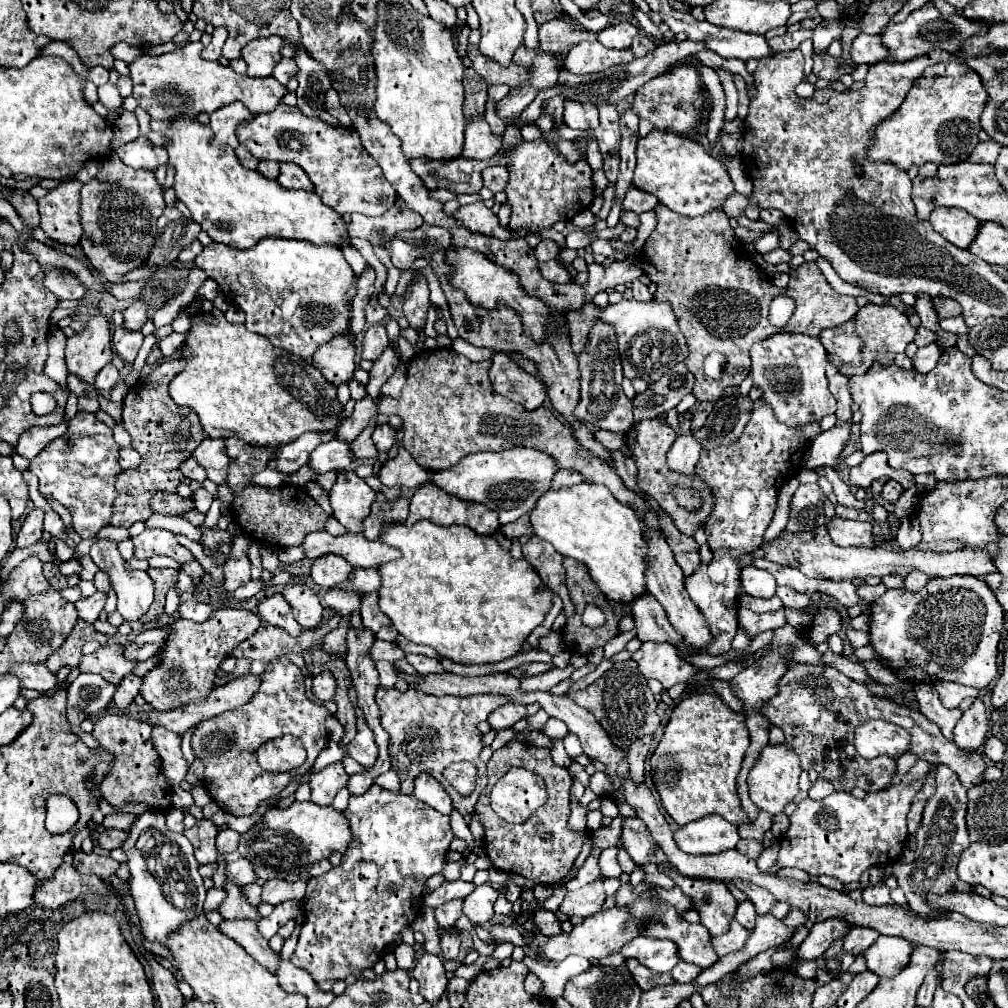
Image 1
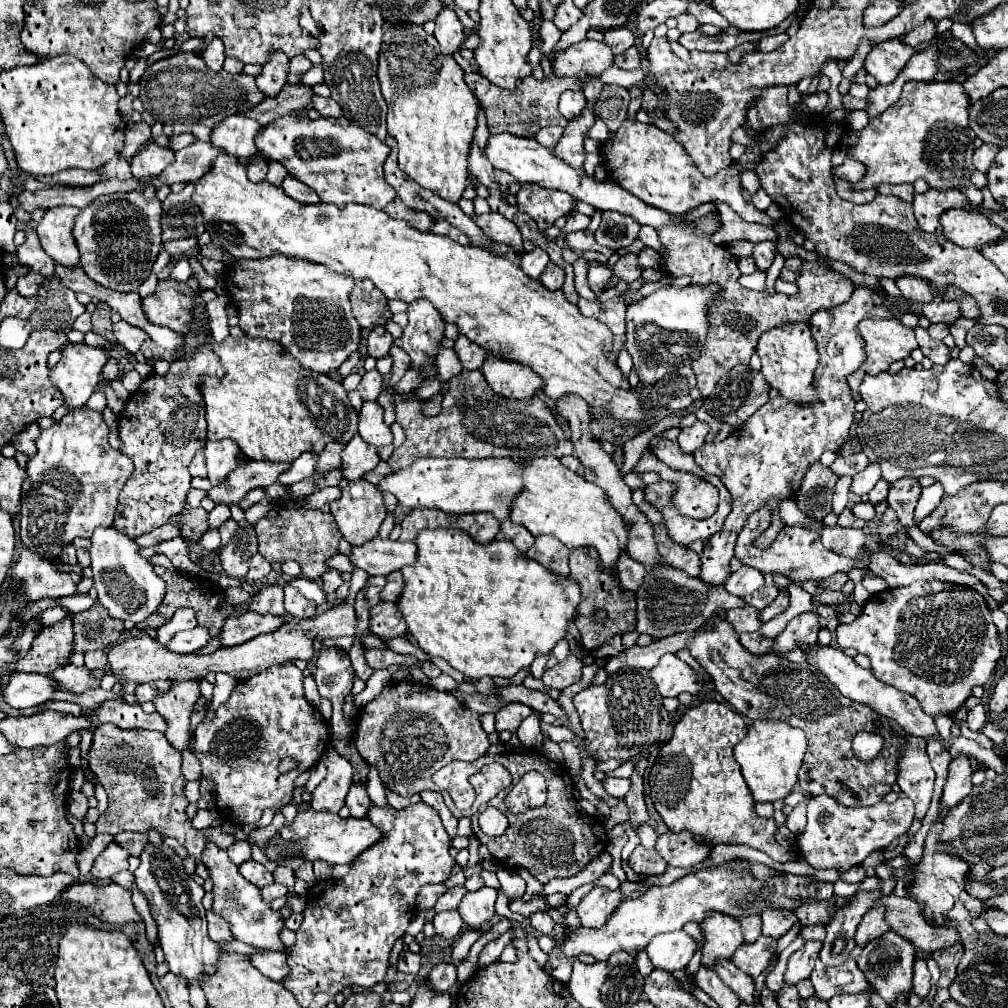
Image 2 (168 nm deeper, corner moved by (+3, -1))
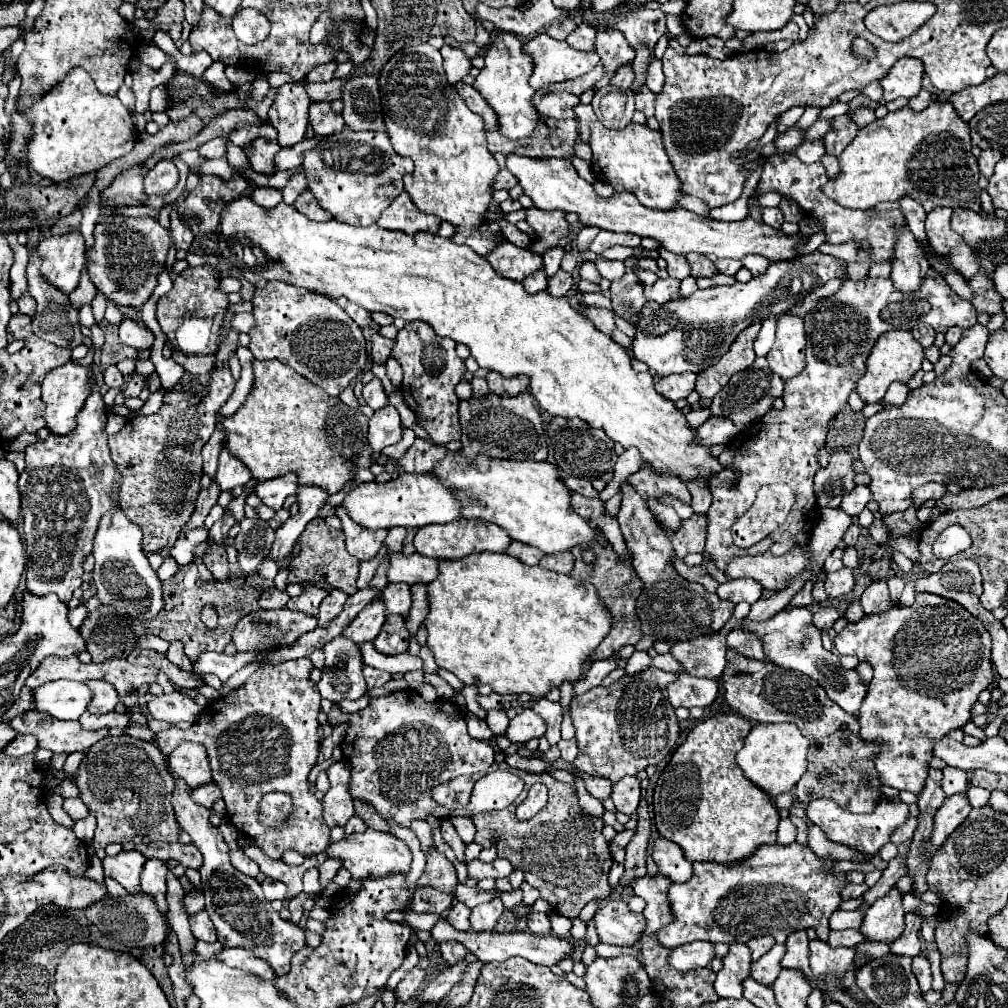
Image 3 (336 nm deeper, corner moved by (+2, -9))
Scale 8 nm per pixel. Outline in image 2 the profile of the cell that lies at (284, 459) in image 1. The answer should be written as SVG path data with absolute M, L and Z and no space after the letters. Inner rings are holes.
M247 461L241 463L219 487L209 491L209 497L215 503L237 505L245 497L247 491L257 487L267 487L277 481L277 477L287 469L287 463L271 463L271 461Z

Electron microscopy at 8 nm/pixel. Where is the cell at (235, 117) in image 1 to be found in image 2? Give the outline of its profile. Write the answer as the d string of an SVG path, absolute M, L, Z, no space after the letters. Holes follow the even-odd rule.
M231 115L215 127L211 135L211 143L215 147L225 149L233 157L253 157L257 153L255 135L261 129L263 127L251 117Z

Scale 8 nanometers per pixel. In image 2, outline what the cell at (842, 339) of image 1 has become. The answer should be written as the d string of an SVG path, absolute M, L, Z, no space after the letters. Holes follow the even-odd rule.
M857 285L851 299L845 301L845 305L813 313L809 327L819 351L819 367L815 369L815 379L813 379L817 389L817 401L813 401L813 405L793 405L793 401L785 401L783 397L771 399L755 415L751 415L741 429L735 429L725 441L703 445L693 453L697 465L705 473L717 475L733 497L733 511L725 519L723 529L705 541L705 549L701 553L699 577L705 583L723 585L725 579L729 577L729 561L733 559L735 539L749 513L759 509L759 505L769 503L773 507L773 523L775 523L773 531L775 533L781 531L785 523L777 513L779 505L777 497L781 497L781 501L793 499L797 495L797 489L801 487L807 467L819 461L823 451L827 449L837 451L849 437L849 427L853 423L853 413L855 413L855 401L847 385L847 375L855 373L865 361L863 339L857 329L859 321L867 317L895 319L897 311L899 315L913 311L927 317L931 323L945 323L945 325L955 323L961 317L957 301L945 301L941 293L937 293L937 289L933 287L931 293L933 301L921 305L905 297L891 299L883 291Z

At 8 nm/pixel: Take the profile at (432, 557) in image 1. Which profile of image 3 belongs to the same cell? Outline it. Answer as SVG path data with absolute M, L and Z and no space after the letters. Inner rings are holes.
M484 551L484 553L474 553L474 555L468 555L468 557L462 557L462 559L440 559L438 561L438 577L434 581L430 581L426 585L428 589L428 603L430 603L430 611L424 619L424 625L426 625L426 631L428 631L428 649L434 653L434 659L438 663L438 667L454 673L462 683L466 685L490 685L492 691L496 693L530 693L532 697L542 697L548 693L548 689L552 685L560 685L564 679L578 679L580 675L580 663L586 661L590 657L590 653L598 647L598 643L606 637L608 629L610 629L610 613L606 613L606 609L602 607L602 603L598 601L598 595L596 595L596 589L594 585L588 583L588 589L584 583L572 579L570 575L562 575L562 573L556 573L556 571L550 571L550 569L542 569L540 565L526 565L522 563L520 559L508 555L508 553L490 553L490 551Z

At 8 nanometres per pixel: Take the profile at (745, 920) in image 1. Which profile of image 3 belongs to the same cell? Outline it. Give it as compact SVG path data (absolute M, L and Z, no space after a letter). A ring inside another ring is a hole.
M758 935L758 937L750 939L748 947L752 951L752 959L756 961L758 957L762 957L762 953L766 953L772 945L774 945L774 937L772 935Z

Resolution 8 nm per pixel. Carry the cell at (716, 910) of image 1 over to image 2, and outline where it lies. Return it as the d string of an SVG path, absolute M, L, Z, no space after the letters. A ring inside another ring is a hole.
M711 913L711 917L707 917L701 923L701 927L705 931L705 945L701 947L703 951L701 963L707 969L713 969L713 965L719 959L731 959L737 947L741 947L745 941L739 921L733 917L723 917L721 913Z

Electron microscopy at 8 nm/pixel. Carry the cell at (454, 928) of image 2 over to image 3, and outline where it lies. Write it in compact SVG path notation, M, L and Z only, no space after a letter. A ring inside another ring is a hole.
M444 941L444 943L440 943L440 955L444 957L444 961L448 965L458 963L466 953L468 953L468 949L462 943L458 943L458 941Z

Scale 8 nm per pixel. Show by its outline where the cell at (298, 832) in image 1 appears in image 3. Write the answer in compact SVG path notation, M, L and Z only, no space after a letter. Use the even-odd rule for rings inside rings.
M366 829L364 833L352 833L340 841L332 841L326 847L326 855L330 859L342 861L342 867L352 873L352 879L364 879L364 877L384 877L388 873L408 873L412 855L404 841L396 839L390 833Z

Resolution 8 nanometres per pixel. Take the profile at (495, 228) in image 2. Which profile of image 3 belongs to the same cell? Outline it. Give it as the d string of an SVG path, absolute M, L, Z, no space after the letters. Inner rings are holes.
M500 241L490 253L488 253L490 265L506 279L522 281L534 269L542 267L542 255L532 253L530 249L520 249L512 245L510 241Z

